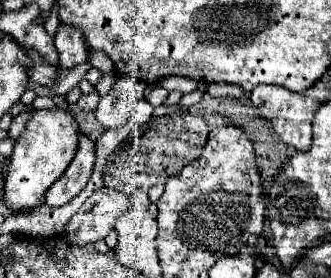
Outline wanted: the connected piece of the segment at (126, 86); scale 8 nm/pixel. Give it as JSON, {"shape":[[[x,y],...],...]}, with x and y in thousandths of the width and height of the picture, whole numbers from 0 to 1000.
{"shape":[[[363,277],[338,306],[338,320],[302,356],[290,385],[290,428],[314,450],[314,464],[344,464],[381,450],[393,399],[435,349],[435,299],[399,277]]]}

